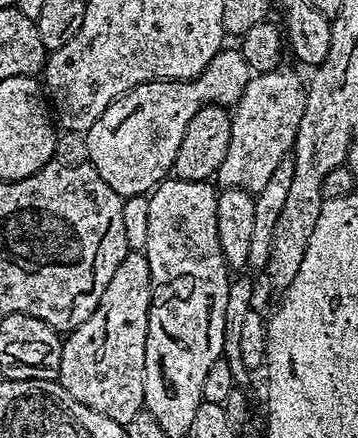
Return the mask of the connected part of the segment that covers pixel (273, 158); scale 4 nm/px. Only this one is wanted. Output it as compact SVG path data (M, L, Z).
M261 72L252 75L247 83L247 89L243 91L243 97L234 105L231 117L231 137L229 138L229 150L225 154L225 162L221 162L217 173L217 180L223 188L242 188L244 192L257 194L273 178L273 170L288 159L289 153L294 149L297 130L301 126L301 114L305 114L305 102L307 101L307 89L304 81L299 81L295 72Z

